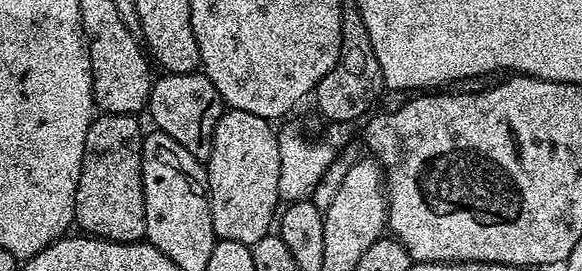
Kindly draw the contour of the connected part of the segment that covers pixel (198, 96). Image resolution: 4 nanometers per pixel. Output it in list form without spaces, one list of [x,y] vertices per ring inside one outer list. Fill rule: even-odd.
[[[202,72],[190,74],[161,73],[152,83],[146,114],[152,117],[152,126],[161,130],[170,140],[178,140],[190,156],[207,163],[214,144],[214,128],[226,107],[218,96],[218,88]]]

